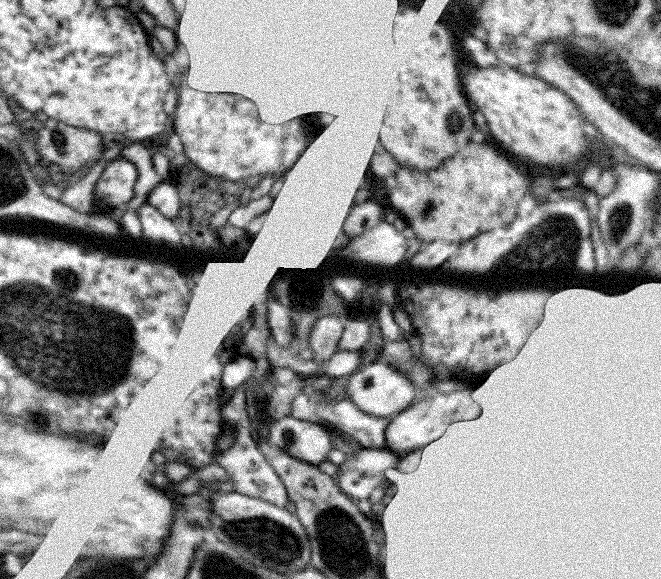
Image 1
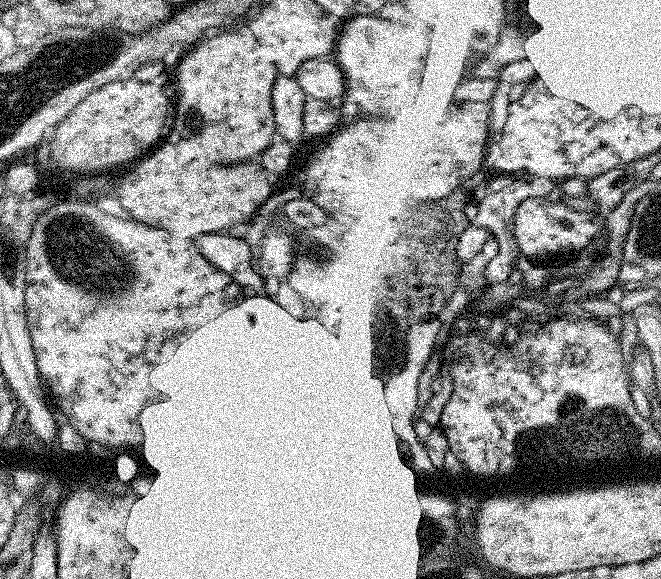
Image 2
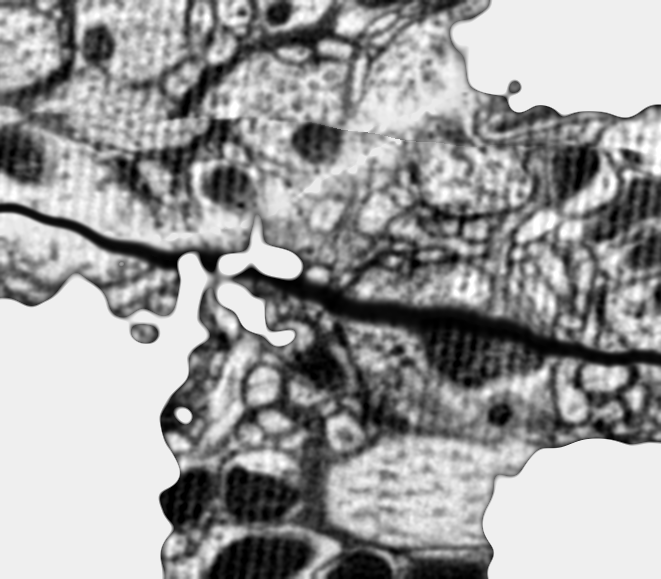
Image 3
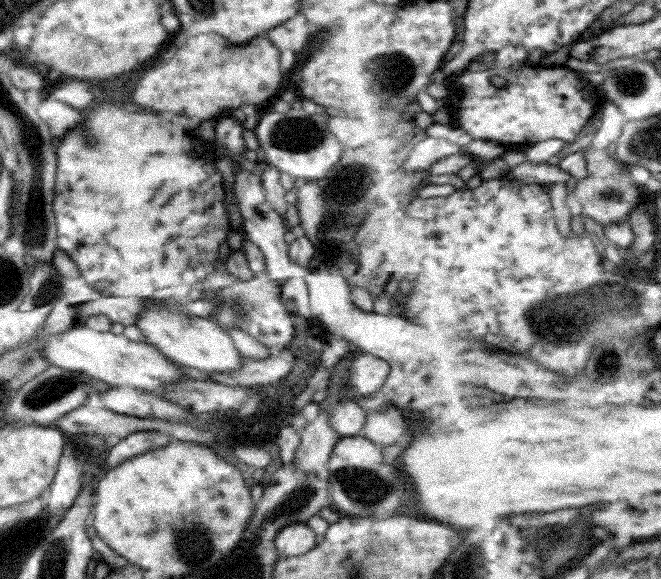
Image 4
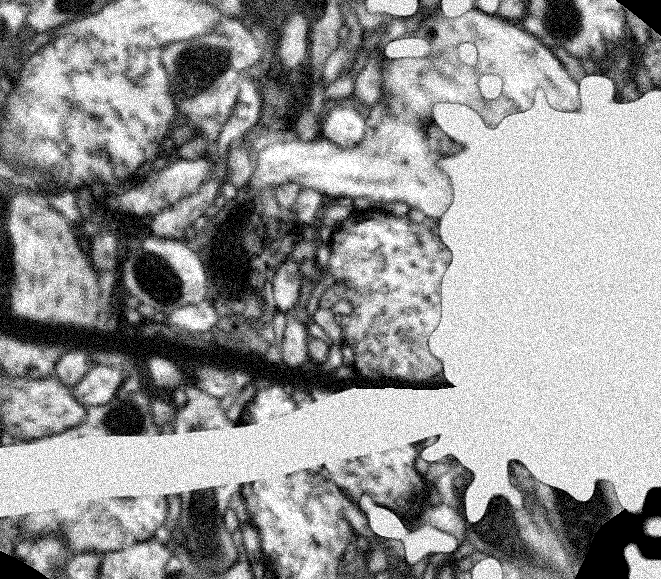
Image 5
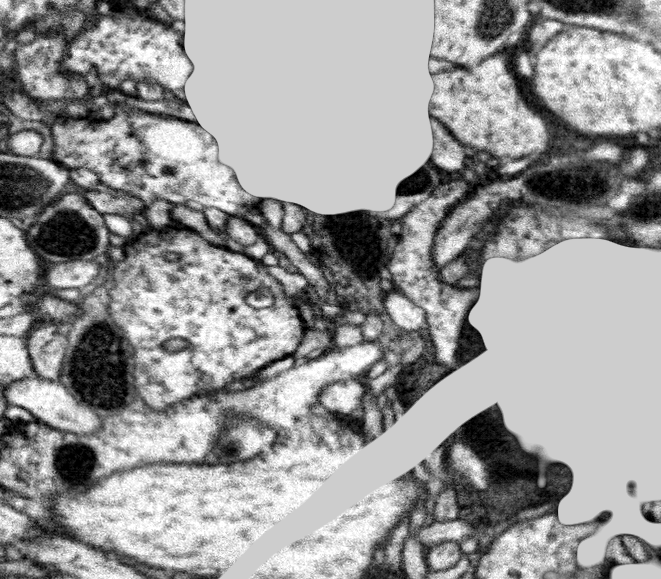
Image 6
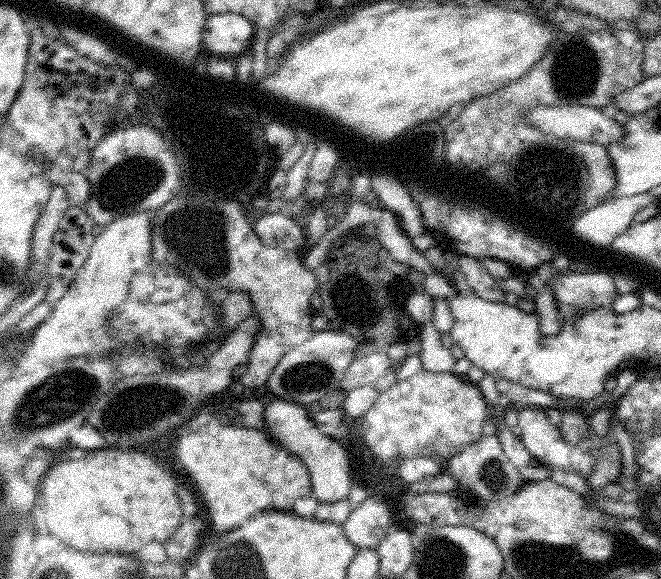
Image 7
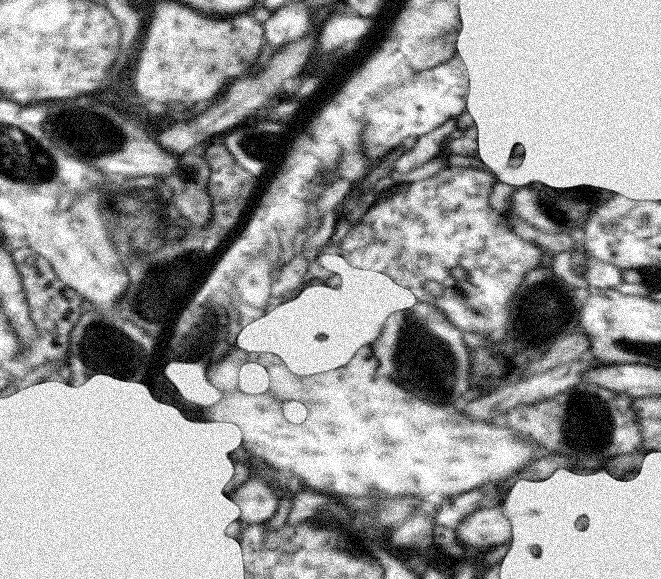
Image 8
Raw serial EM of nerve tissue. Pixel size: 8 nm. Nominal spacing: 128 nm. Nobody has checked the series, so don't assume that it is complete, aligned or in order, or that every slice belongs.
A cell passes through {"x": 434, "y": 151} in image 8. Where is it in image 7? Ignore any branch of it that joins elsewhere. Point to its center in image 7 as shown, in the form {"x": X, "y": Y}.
{"x": 484, "y": 285}

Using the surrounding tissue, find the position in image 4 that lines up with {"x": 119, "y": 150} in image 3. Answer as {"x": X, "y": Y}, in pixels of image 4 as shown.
{"x": 192, "y": 119}

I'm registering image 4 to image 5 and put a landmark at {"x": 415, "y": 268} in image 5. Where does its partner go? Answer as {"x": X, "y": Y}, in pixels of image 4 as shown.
{"x": 504, "y": 286}

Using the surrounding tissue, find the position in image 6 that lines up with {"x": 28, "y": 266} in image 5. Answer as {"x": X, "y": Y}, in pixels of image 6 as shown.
{"x": 503, "y": 105}

